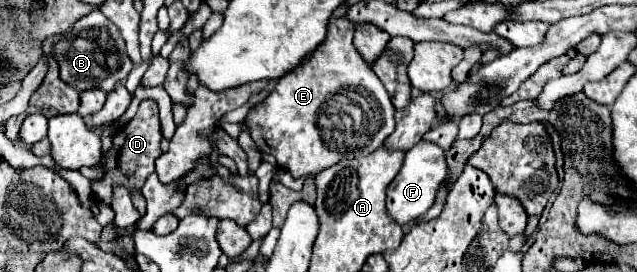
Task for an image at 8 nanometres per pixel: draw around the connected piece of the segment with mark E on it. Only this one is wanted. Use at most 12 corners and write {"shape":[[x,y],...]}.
{"shape":[[331,17],[245,117],[295,179],[369,155],[395,109]]}

